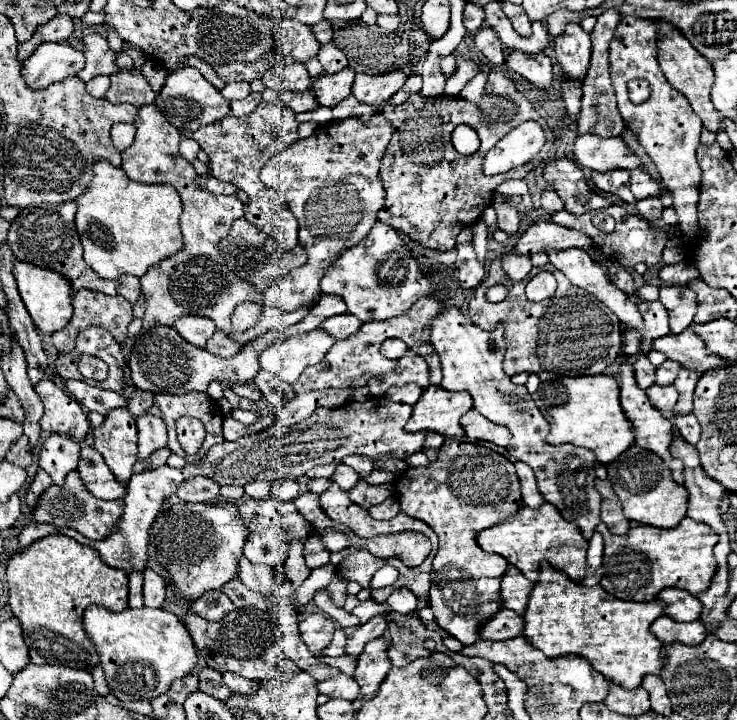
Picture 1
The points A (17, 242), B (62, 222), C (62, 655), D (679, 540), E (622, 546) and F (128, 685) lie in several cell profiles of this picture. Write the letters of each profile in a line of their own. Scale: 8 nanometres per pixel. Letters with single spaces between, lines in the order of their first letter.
A B
C
D E
F

